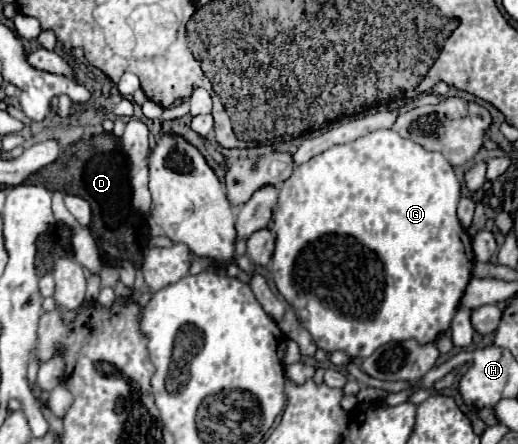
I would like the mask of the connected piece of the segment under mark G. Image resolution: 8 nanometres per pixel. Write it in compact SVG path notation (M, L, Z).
M377 129L371 131L353 143L335 145L315 157L311 157L307 163L299 165L293 175L283 181L279 191L279 201L275 207L273 227L275 233L275 251L271 257L271 273L275 279L275 285L279 293L285 297L285 301L295 309L301 325L311 333L317 347L321 347L325 353L331 351L345 351L351 357L369 357L377 347L389 343L389 341L405 341L405 339L417 339L419 343L431 343L441 331L447 331L451 327L453 315L457 313L457 303L461 301L465 287L473 273L473 249L471 249L471 237L465 237L467 231L461 227L457 219L457 203L461 197L461 185L453 173L453 167L445 157L437 151L425 151L421 145L401 137L393 129Z

